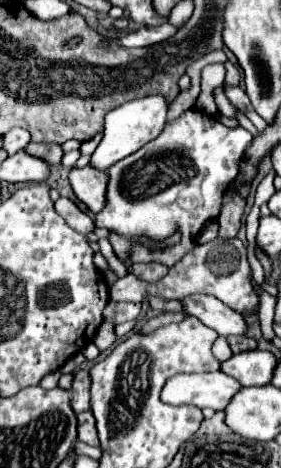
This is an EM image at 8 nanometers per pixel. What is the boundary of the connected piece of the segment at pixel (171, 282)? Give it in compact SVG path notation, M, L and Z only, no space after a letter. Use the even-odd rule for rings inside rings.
M215 237L209 243L195 245L191 251L183 255L179 263L175 263L169 273L157 281L157 283L147 283L133 273L127 273L125 277L117 279L109 287L109 297L113 301L133 301L141 303L145 297L161 297L161 299L177 299L183 301L189 295L213 295L231 309L243 313L243 315L253 315L259 309L259 297L257 291L251 285L251 267L247 261L247 247L243 247L243 241L233 237L233 239L221 239Z

